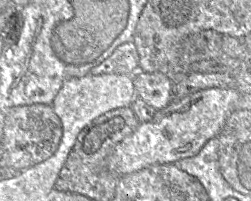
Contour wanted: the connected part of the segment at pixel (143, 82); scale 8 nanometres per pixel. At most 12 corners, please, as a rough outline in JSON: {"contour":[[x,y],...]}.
{"contour":[[137,71],[137,97],[160,110],[172,101],[170,74]]}

